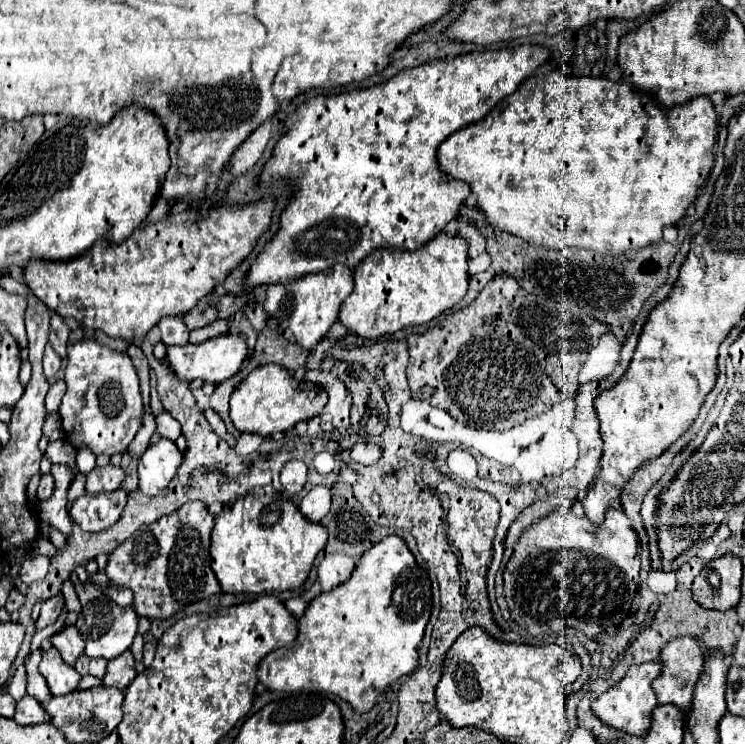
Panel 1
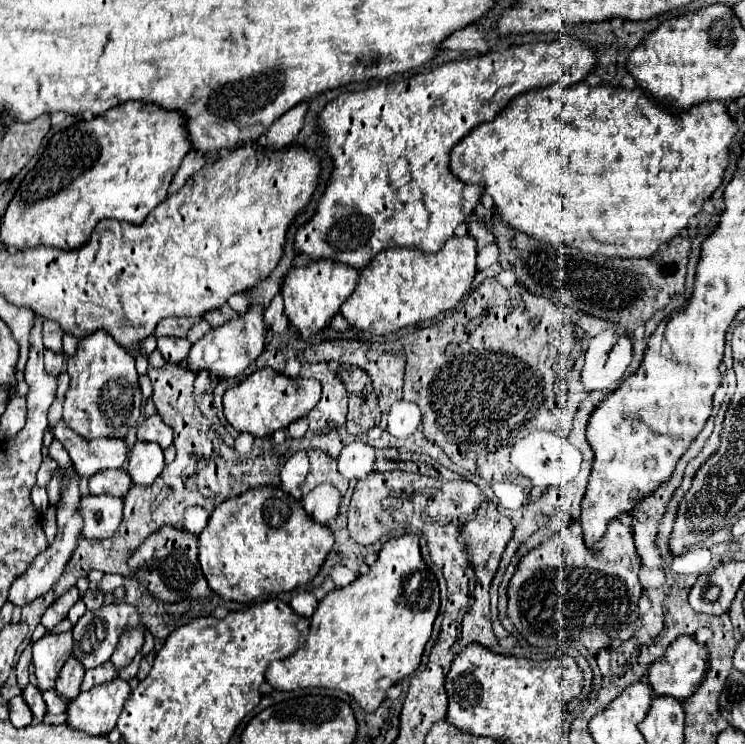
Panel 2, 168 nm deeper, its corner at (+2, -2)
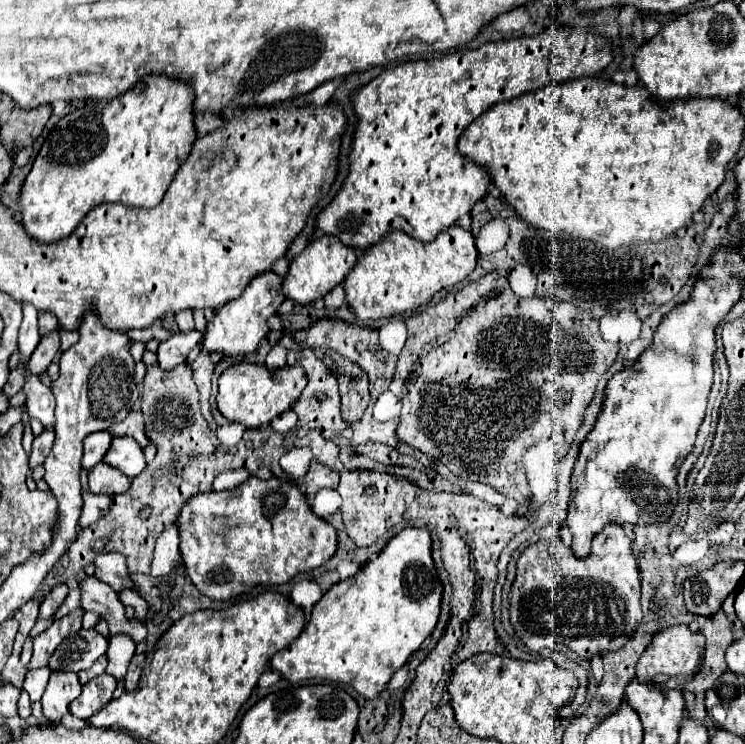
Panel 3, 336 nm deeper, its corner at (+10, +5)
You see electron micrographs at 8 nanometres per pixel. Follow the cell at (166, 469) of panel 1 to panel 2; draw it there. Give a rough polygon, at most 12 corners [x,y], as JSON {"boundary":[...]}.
{"boundary":[[135,442],[125,466],[133,484],[153,484],[159,444]]}

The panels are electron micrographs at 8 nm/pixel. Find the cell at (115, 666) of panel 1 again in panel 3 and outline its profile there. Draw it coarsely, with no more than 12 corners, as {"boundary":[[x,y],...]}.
{"boundary":[[87,577],[81,607],[109,623],[109,635],[145,641],[147,629],[129,619],[109,585]]}

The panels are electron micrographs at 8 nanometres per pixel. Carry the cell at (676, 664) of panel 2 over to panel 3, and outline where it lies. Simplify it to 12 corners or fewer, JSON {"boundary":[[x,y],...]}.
{"boundary":[[685,625],[661,629],[637,661],[637,681],[683,687],[705,637]]}

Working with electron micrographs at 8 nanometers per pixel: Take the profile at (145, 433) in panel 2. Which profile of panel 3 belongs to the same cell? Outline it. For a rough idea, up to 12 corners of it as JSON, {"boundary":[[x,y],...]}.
{"boundary":[[141,411],[111,425],[115,437],[131,435],[143,447],[151,445]]}

